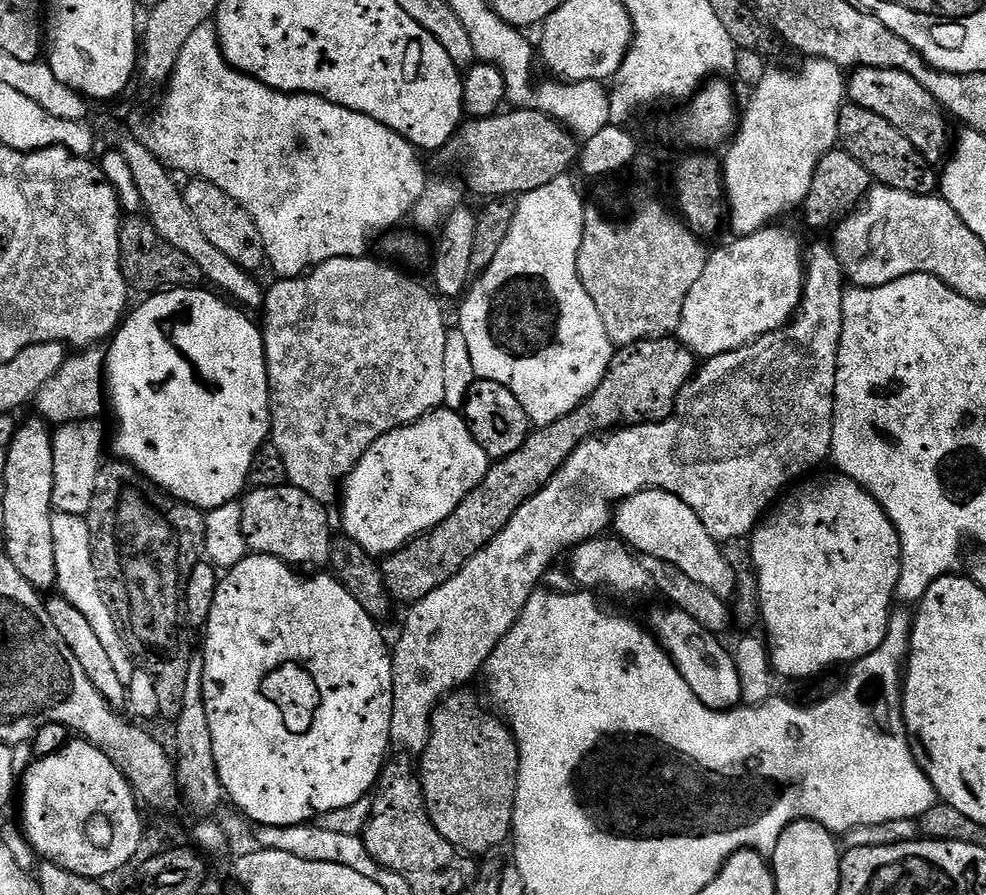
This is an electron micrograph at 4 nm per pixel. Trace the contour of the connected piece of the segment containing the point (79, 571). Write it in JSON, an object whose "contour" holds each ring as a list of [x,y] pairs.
{"contour":[[[53,511],[52,529],[56,546],[56,577],[59,591],[65,600],[74,605],[94,626],[94,632],[106,646],[106,654],[114,662],[114,670],[118,670],[118,678],[131,681],[131,676],[138,672],[138,664],[122,635],[122,629],[106,599],[102,585],[96,574],[96,565],[92,562],[92,531],[88,529],[85,517]]]}

